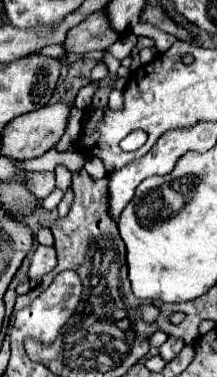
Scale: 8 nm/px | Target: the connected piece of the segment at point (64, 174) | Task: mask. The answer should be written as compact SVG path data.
M57 165L55 175L57 175L57 187L67 191L69 185L71 185L71 171L67 167L63 167L63 165Z

